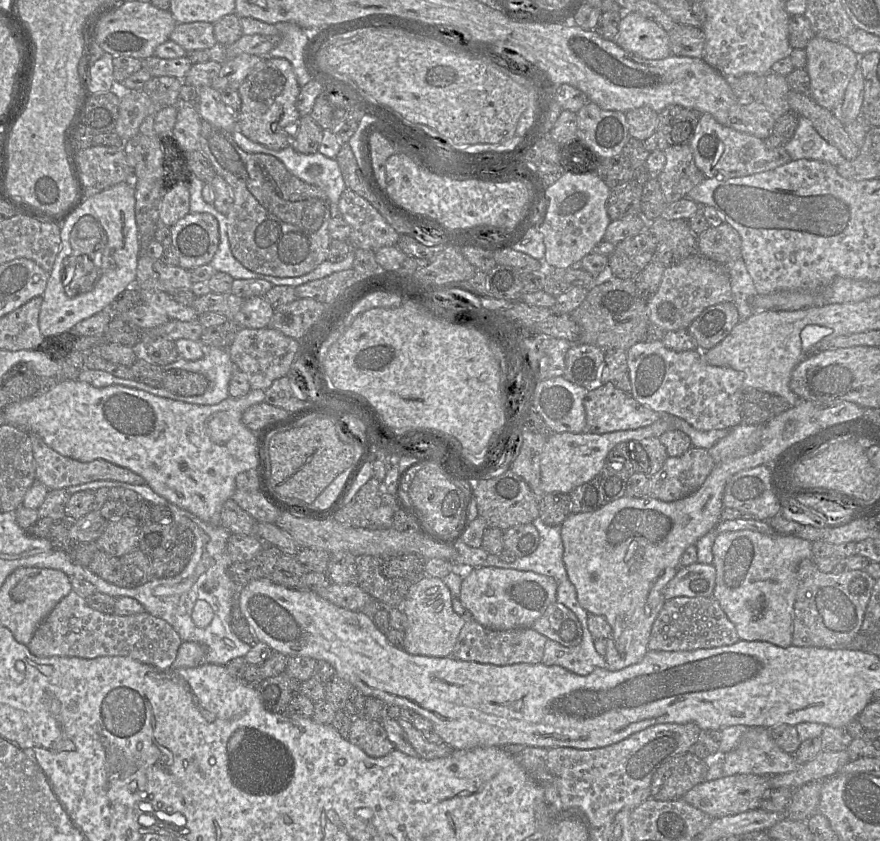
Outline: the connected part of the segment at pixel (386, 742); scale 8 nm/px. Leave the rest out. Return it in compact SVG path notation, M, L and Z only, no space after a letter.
M364 716L353 719L348 740L372 758L386 757L395 750L381 722Z

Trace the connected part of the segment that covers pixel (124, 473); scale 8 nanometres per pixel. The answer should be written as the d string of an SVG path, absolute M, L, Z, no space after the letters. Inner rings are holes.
M28 434L31 440L32 452L35 460L35 479L46 486L48 490L66 489L70 486L98 480L117 480L129 484L145 484L143 477L129 469L120 467L103 459L96 459L90 462L80 462L65 457L48 447L37 434Z

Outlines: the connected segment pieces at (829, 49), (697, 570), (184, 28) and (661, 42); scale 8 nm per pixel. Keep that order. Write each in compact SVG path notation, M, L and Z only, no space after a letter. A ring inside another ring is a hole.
M813 37L806 48L806 71L810 77L809 96L819 105L838 115L841 109L845 90L853 77L861 56L840 42L833 42L821 37Z
M696 562L680 567L662 594L666 600L676 597L711 597L715 580L716 570L713 564Z
M208 22L177 23L169 39L186 51L210 49L217 43L214 24Z
M636 11L623 13L614 42L646 59L663 59L672 55L669 32Z

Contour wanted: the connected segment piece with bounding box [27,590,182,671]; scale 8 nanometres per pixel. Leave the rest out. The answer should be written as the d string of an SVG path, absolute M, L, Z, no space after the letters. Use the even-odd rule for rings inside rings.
M72 590L41 622L27 647L40 658L122 656L160 671L168 671L181 644L179 634L161 618L147 612L128 616L104 614L89 607L86 599Z

